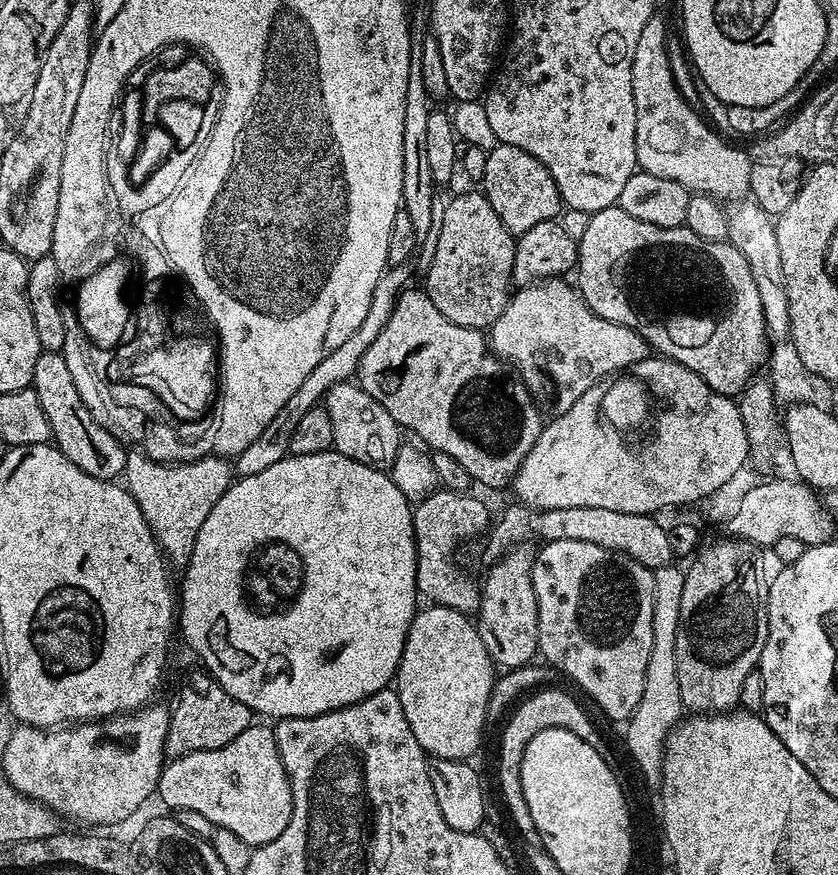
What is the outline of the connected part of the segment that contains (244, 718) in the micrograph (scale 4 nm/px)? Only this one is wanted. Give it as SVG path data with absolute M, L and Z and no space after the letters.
M199 671L189 674L188 681L180 688L180 697L177 698L176 705L171 705L172 717L168 723L164 743L165 757L185 756L198 750L218 750L234 742L234 738L238 738L242 730L251 728L254 723L252 709L238 702L238 698L227 692L207 671Z

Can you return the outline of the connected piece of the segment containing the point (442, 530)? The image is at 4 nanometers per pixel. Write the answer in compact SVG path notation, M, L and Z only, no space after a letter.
M437 490L419 501L412 510L416 535L416 590L425 601L465 614L480 611L478 580L467 576L456 561L456 544L464 544L489 527L488 508L475 494Z

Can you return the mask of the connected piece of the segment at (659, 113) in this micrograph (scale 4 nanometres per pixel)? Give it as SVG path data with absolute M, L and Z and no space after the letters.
M657 14L646 22L634 50L632 93L639 171L649 172L658 178L670 178L670 182L678 182L692 194L715 196L721 202L739 201L749 195L753 161L744 148L728 148L724 141L727 139L709 127L705 117L700 117L684 101L676 85L676 76L672 73L672 60L668 57L668 28L662 16Z

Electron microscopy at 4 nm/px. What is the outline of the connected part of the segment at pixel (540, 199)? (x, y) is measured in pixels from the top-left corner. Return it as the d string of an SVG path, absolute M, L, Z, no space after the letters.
M497 143L488 152L482 191L490 206L494 206L494 214L502 218L502 226L517 238L530 230L530 226L538 226L538 222L556 220L562 211L558 186L554 178L550 178L550 170L546 170L538 158L526 154L526 150L518 150L518 146Z

